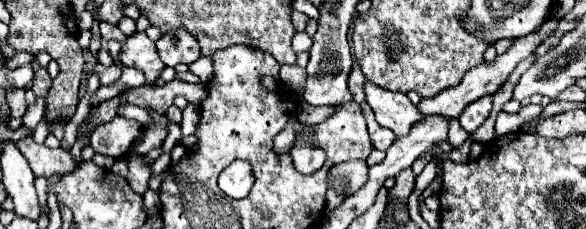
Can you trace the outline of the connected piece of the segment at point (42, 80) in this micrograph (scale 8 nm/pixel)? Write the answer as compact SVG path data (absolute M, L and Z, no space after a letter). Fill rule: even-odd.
M34 60L32 62L32 68L34 68L34 80L32 80L32 90L36 96L46 96L50 86L52 86L52 78L50 74L46 72L46 68L40 68L38 62Z

